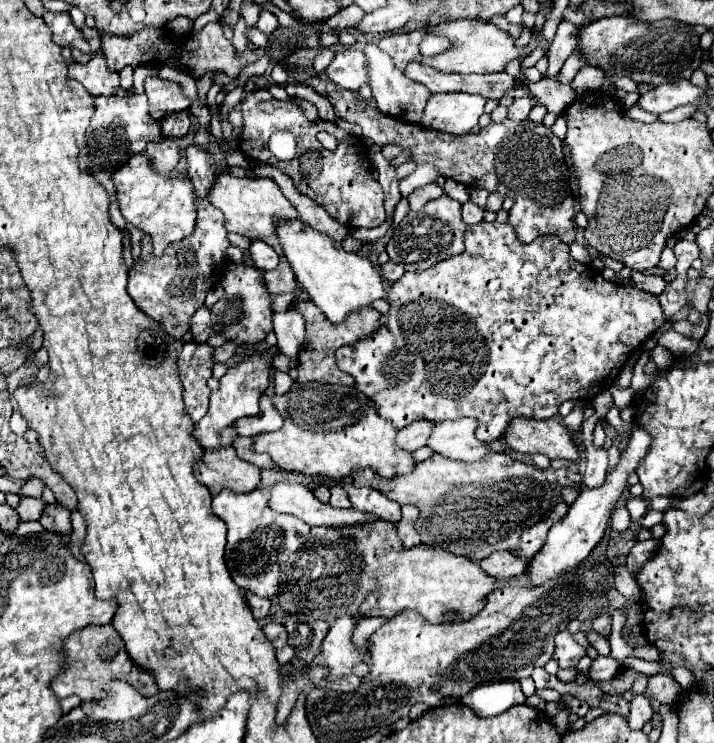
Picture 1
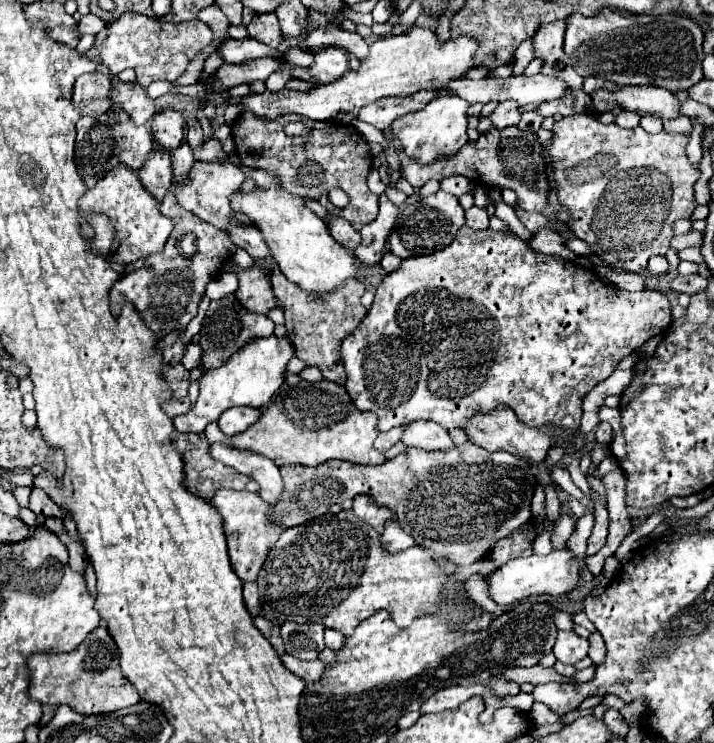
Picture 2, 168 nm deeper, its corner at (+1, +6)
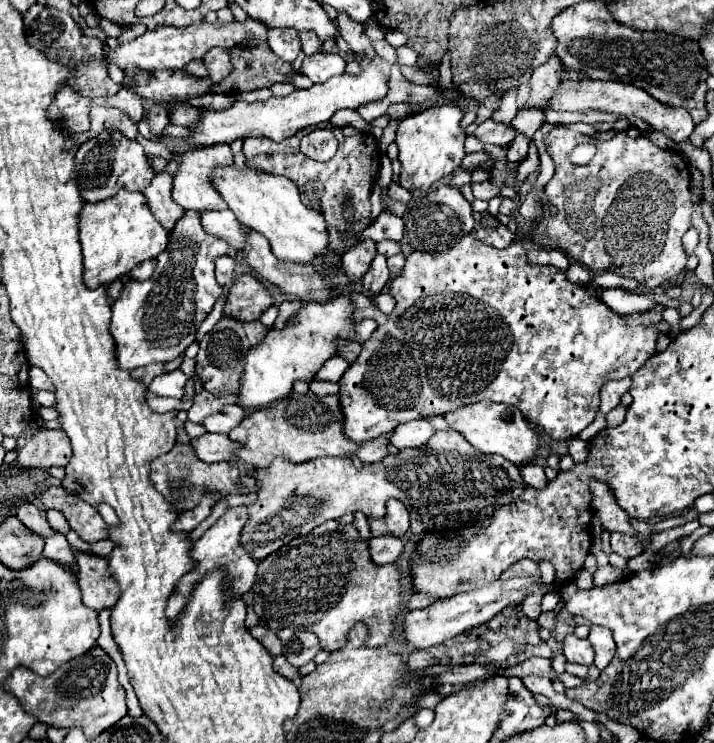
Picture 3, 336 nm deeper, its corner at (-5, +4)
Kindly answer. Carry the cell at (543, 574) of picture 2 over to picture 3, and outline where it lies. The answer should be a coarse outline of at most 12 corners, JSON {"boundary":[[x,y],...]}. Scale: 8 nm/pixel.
{"boundary":[[494,580],[406,614],[410,648],[442,644],[538,590]]}

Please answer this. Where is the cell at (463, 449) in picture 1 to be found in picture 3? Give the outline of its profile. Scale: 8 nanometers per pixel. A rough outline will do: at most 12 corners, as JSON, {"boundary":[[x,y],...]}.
{"boundary":[[410,420],[394,428],[390,442],[420,448],[434,428],[428,420]]}

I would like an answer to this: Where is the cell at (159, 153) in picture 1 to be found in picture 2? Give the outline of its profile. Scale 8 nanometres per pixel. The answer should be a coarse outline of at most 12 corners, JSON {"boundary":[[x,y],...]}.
{"boundary":[[154,150],[138,170],[152,196],[162,200],[172,180],[170,152]]}

